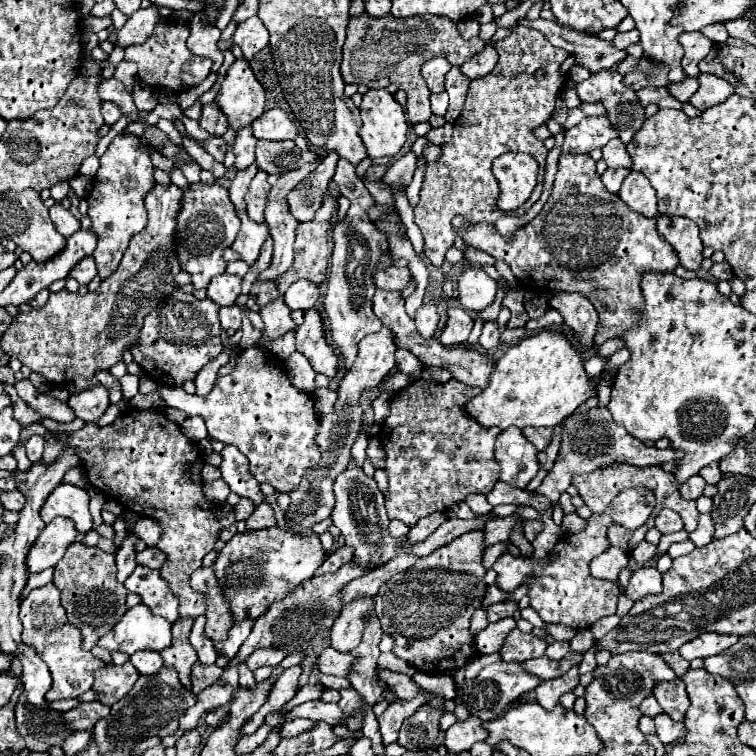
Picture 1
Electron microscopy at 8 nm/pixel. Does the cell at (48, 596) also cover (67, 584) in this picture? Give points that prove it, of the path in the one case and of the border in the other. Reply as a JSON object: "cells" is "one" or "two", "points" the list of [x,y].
{"cells":"two","points":[[53,581],[56,588],[60,591],[60,602],[65,610],[68,622],[78,628],[80,634],[82,634],[82,650],[90,651]]}

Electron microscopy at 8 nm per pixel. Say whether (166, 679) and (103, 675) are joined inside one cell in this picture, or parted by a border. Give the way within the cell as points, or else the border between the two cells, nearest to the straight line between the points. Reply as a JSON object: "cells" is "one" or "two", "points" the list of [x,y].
{"cells":"two","points":[[110,707],[112,707],[112,704],[118,703],[118,700],[124,698],[132,690],[141,675]]}

